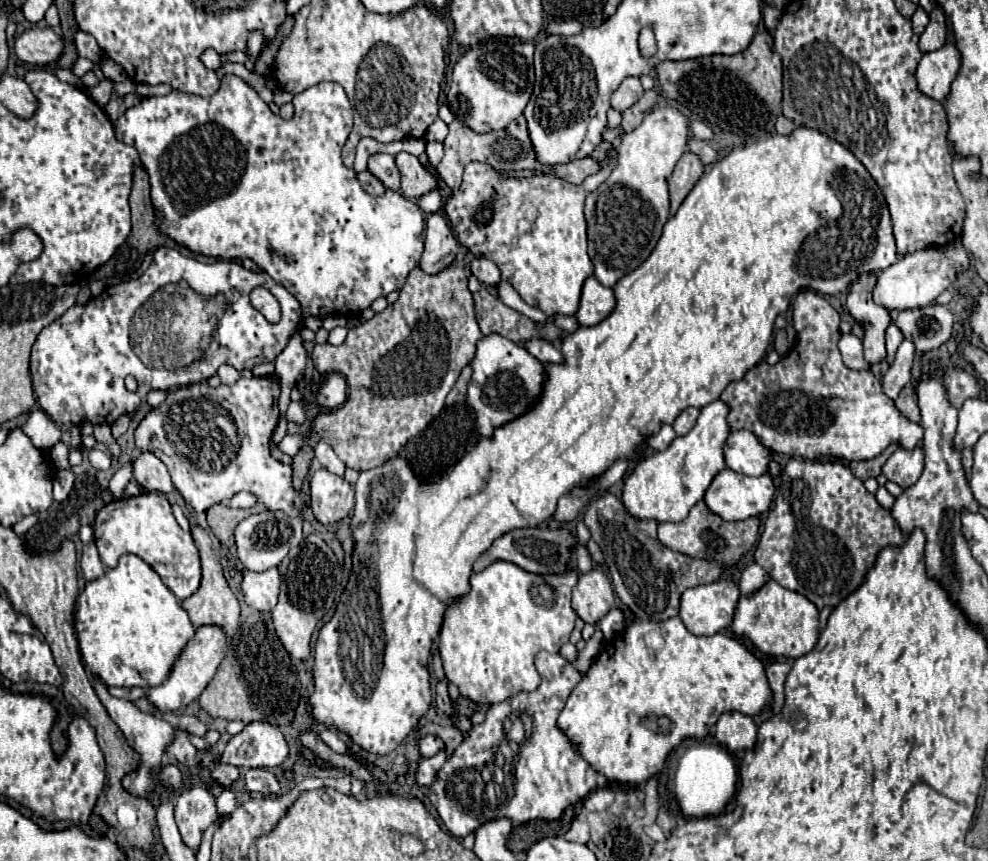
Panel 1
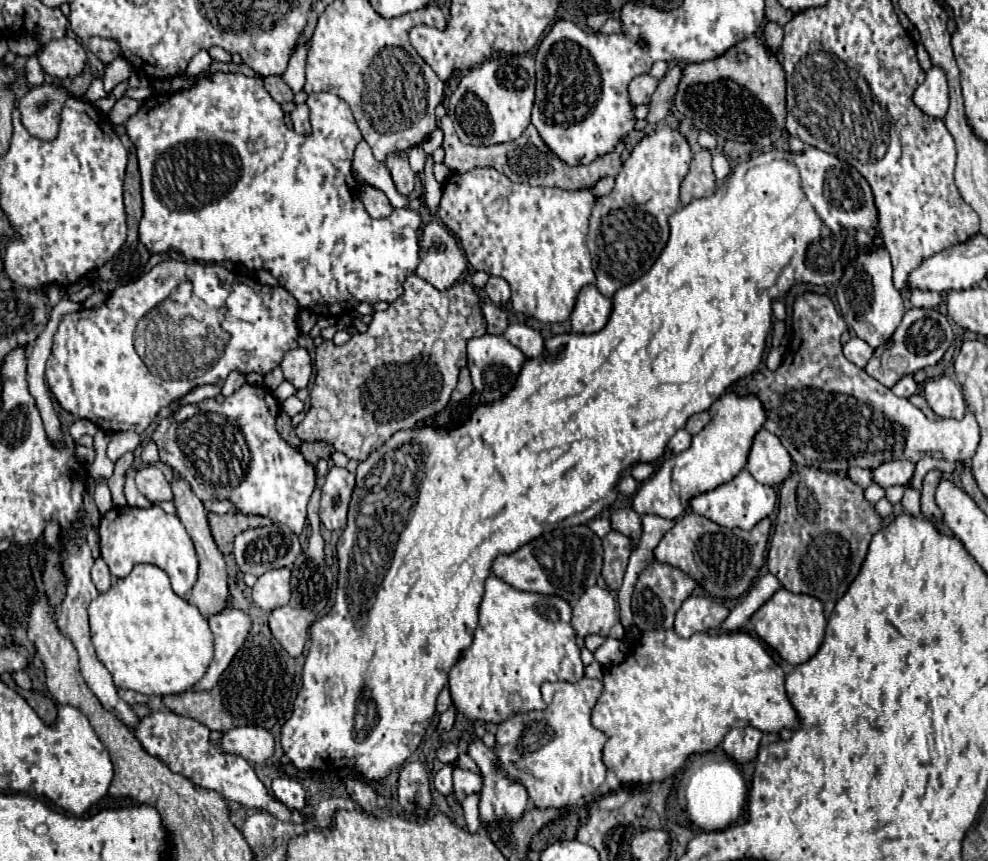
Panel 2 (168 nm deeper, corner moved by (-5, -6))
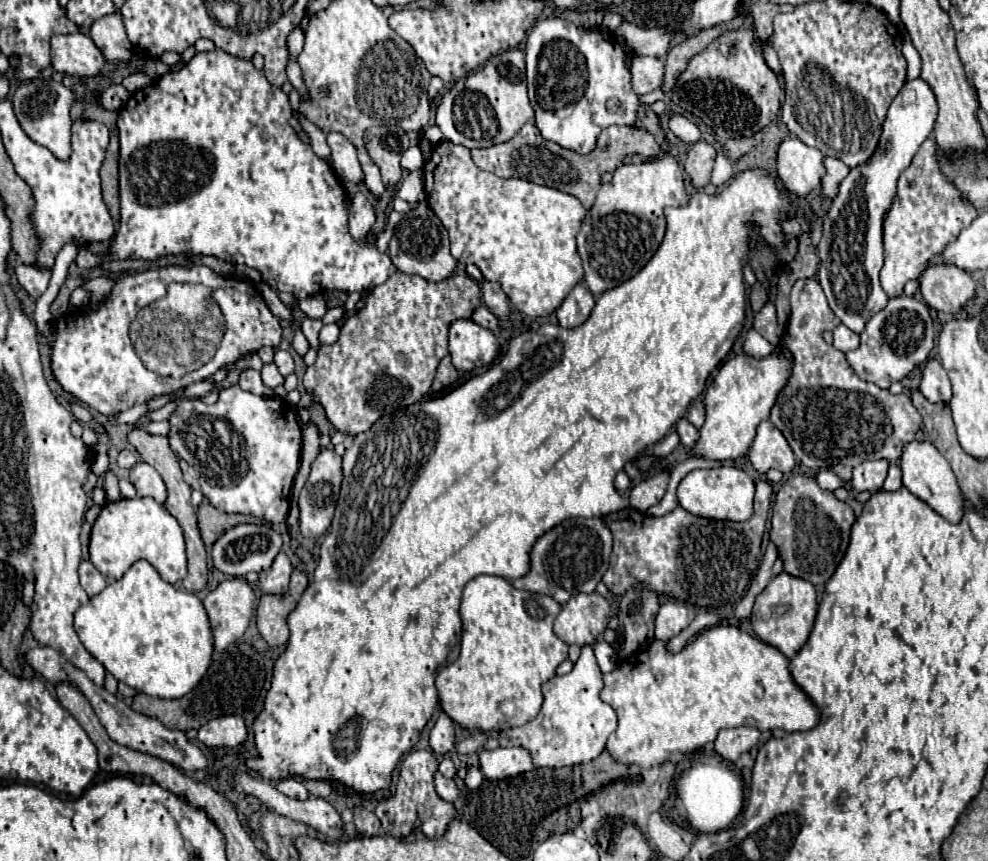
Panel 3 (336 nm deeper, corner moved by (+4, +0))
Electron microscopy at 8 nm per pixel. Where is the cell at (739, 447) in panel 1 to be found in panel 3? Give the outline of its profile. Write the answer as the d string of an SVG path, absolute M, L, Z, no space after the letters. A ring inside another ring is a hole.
M763 421L757 427L749 449L749 461L759 475L765 475L769 469L791 473L795 467L795 455L787 439L769 421Z

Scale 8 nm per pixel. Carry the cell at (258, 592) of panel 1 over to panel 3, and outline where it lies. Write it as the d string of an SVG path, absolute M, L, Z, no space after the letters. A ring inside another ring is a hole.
M279 553L279 557L275 557L273 565L259 573L257 589L261 591L261 595L281 595L281 593L285 593L287 585L289 585L291 571L293 571L293 565L291 565L289 557L285 553Z

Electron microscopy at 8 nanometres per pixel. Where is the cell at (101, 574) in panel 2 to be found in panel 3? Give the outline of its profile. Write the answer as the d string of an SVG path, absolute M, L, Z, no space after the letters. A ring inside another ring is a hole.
M89 559L81 561L81 565L79 565L79 577L81 577L81 585L83 585L83 589L87 591L89 597L97 595L107 585L105 577L97 571L97 567Z

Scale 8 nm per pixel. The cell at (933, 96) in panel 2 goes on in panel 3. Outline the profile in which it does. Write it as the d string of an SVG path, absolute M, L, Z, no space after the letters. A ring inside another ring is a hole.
M923 79L907 81L887 111L883 137L875 157L871 157L867 165L851 169L839 187L837 199L831 203L827 219L823 221L823 239L817 245L817 255L821 259L817 279L833 313L855 333L863 333L867 321L883 311L889 301L879 283L879 271L883 267L883 217L895 197L899 173L911 163L911 157L917 153L919 145L933 133L935 119L937 101L931 87ZM903 91L909 93L905 103ZM853 219L863 221L865 225L853 225Z

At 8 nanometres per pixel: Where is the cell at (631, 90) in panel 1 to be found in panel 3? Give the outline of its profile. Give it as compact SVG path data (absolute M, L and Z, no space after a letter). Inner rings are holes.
M633 57L631 65L631 85L637 95L645 95L649 91L659 89L663 83L663 61L655 57Z

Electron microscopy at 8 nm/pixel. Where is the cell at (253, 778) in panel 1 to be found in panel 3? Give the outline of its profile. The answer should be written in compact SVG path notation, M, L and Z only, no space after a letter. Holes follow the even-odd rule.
M281 779L275 787L277 787L277 791L285 793L291 799L307 799L307 795L309 795L307 789L299 781L295 781L295 779Z

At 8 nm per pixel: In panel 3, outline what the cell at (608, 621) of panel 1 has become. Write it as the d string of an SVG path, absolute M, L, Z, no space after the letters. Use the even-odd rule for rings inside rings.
M713 467L713 469L695 469L683 477L677 487L679 505L699 517L709 519L729 519L729 521L747 521L753 509L755 483L753 479L737 467Z

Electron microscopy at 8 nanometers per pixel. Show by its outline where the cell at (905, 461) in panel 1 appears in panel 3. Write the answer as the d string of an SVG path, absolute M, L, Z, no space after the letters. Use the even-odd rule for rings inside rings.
M875 459L875 461L863 461L853 469L851 487L855 491L871 491L879 489L887 477L889 461L887 459Z

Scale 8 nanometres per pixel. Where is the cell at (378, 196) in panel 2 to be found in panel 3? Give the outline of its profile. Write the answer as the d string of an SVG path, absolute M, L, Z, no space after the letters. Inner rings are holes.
M357 191L351 199L351 209L349 209L349 229L353 237L363 237L371 231L375 225L375 207L369 201L365 191Z

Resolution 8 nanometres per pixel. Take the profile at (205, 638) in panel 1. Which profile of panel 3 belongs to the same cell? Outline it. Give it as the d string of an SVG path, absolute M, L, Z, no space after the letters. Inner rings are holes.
M245 579L223 581L217 589L207 593L203 607L209 615L215 651L223 651L239 639L249 627L255 593Z

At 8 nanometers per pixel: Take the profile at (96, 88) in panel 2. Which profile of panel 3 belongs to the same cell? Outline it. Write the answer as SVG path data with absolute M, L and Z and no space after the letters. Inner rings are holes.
M37 77L37 79L23 81L13 95L13 107L15 107L17 119L19 119L19 125L23 127L23 131L35 143L51 149L55 153L55 157L63 157L63 159L67 159L71 155L71 117L69 117L69 109L73 105L73 101L75 101L75 93L53 77L47 77L47 79Z

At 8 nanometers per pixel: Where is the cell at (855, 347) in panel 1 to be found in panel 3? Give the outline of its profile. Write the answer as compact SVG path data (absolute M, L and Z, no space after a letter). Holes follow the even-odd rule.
M839 325L833 331L833 347L843 351L843 353L853 351L853 349L859 347L859 335L853 333L851 329L847 329L845 325Z

